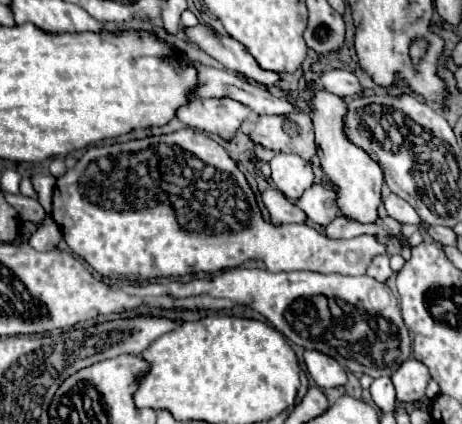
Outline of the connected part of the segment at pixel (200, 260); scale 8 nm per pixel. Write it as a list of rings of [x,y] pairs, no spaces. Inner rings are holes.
[[[183,128],[183,130],[177,130],[173,134],[149,136],[149,138],[143,138],[143,140],[131,140],[131,142],[125,142],[125,144],[91,146],[83,154],[83,158],[75,164],[75,168],[67,170],[61,178],[57,178],[57,184],[55,184],[55,190],[53,190],[53,212],[51,212],[51,216],[57,222],[57,226],[61,228],[61,232],[63,232],[63,240],[67,242],[67,246],[77,256],[81,256],[101,276],[123,278],[123,280],[149,280],[149,278],[171,278],[171,276],[185,276],[185,274],[197,274],[197,272],[217,272],[217,270],[237,268],[239,264],[243,264],[249,258],[261,258],[269,272],[311,270],[311,272],[319,272],[319,274],[337,272],[337,274],[359,276],[359,274],[365,274],[367,266],[371,264],[371,260],[375,256],[385,256],[387,254],[385,244],[377,236],[361,234],[361,236],[351,238],[351,240],[327,240],[321,232],[317,232],[315,228],[311,228],[307,224],[273,224],[273,222],[265,222],[263,216],[261,216],[261,210],[257,206],[255,194],[253,194],[251,186],[247,184],[243,172],[237,168],[237,162],[231,160],[231,156],[227,154],[227,150],[219,142],[215,142],[207,134],[203,134],[199,130],[191,130],[191,128]],[[171,204],[181,204],[181,224],[179,224],[177,214],[175,214]]]

